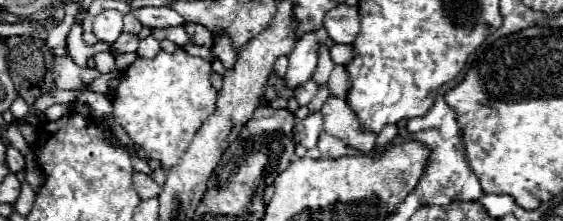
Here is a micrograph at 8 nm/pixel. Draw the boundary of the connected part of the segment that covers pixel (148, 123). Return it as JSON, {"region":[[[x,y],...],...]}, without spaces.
{"region":[[[178,48],[174,54],[158,52],[152,60],[136,60],[122,76],[116,88],[114,116],[148,158],[154,158],[162,168],[170,170],[188,150],[202,122],[216,108],[216,90],[210,84],[212,66],[204,58],[196,58]]]}

